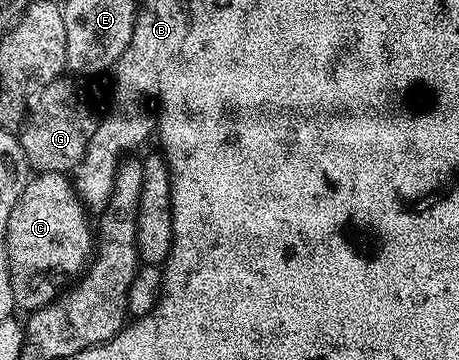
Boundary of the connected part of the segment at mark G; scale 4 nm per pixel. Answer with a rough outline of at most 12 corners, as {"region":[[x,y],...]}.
{"region":[[70,76],[35,94],[18,134],[40,173],[78,170],[97,113]]}

